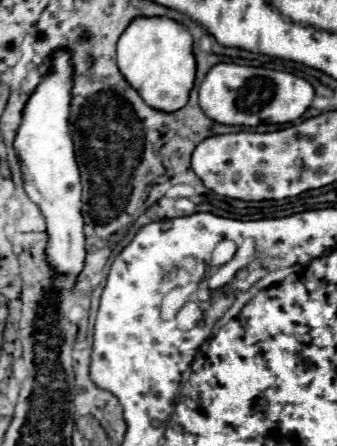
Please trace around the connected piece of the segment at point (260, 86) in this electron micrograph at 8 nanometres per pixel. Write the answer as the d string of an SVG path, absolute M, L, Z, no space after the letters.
M218 63L202 81L200 107L216 123L256 127L260 123L292 123L310 107L314 99L314 87L292 73L274 71L264 67L248 67L236 63Z

